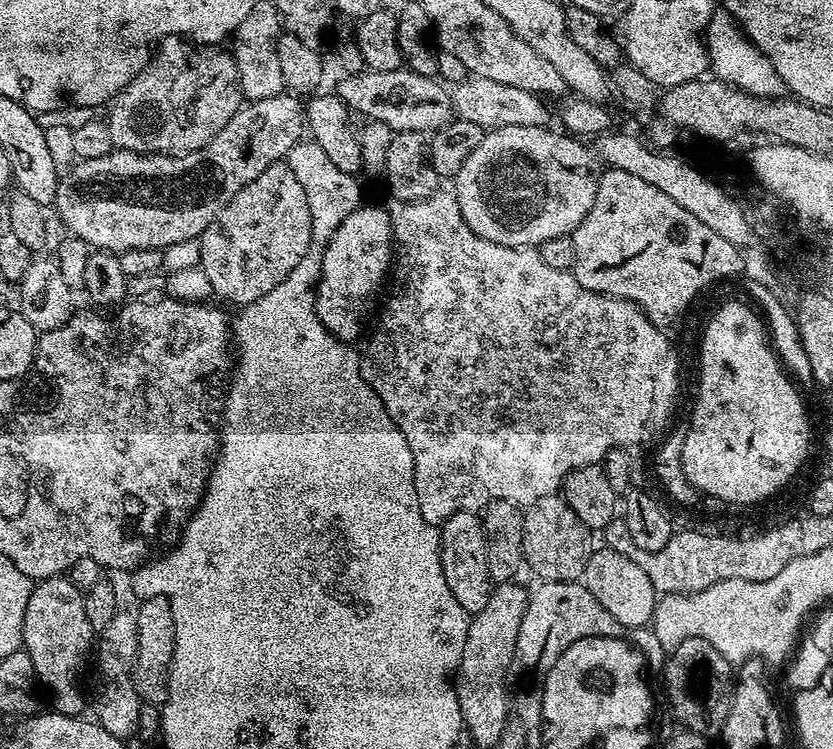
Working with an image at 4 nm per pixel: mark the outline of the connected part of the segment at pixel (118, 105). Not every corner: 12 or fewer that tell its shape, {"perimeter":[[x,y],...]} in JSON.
{"perimeter":[[165,36],[111,101],[117,148],[181,157],[244,103],[231,51]]}

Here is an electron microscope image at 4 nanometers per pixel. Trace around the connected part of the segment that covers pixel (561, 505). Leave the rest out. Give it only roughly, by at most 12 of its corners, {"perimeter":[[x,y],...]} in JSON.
{"perimeter":[[563,495],[523,509],[524,564],[576,582],[593,533]]}

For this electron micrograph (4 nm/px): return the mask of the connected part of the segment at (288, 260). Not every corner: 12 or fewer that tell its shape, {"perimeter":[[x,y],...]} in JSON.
{"perimeter":[[287,162],[242,186],[198,238],[213,293],[270,294],[312,244]]}

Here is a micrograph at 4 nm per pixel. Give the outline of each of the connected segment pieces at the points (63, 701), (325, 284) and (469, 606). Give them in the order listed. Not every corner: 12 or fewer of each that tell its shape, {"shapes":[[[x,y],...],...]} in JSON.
{"shapes":[[[67,577],[33,587],[22,644],[55,711],[84,714],[76,680],[93,647]],[[356,208],[324,248],[316,313],[356,342],[394,260],[392,216]],[[455,512],[440,528],[450,594],[469,614],[494,582],[477,513]]]}

